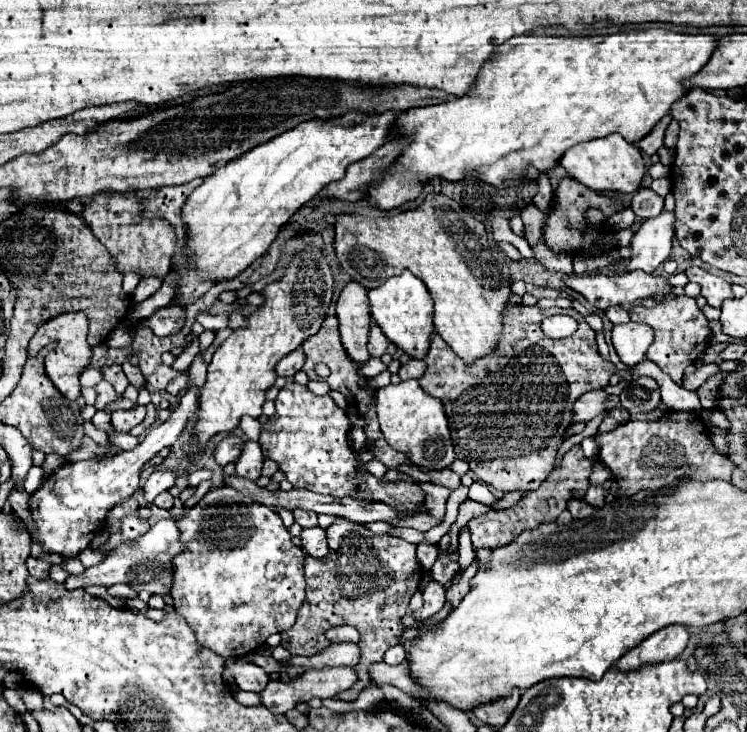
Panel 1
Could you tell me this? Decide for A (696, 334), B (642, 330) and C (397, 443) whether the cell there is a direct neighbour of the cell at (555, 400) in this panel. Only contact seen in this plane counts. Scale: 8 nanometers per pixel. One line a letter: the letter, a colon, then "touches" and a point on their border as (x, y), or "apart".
A: touches (663, 372)
B: touches (638, 363)
C: touches (444, 414)

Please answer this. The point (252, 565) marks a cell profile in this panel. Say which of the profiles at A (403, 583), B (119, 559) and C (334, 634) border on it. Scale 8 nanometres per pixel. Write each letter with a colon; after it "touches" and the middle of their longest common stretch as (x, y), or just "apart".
A: touches (306, 595)
B: touches (175, 554)
C: apart

